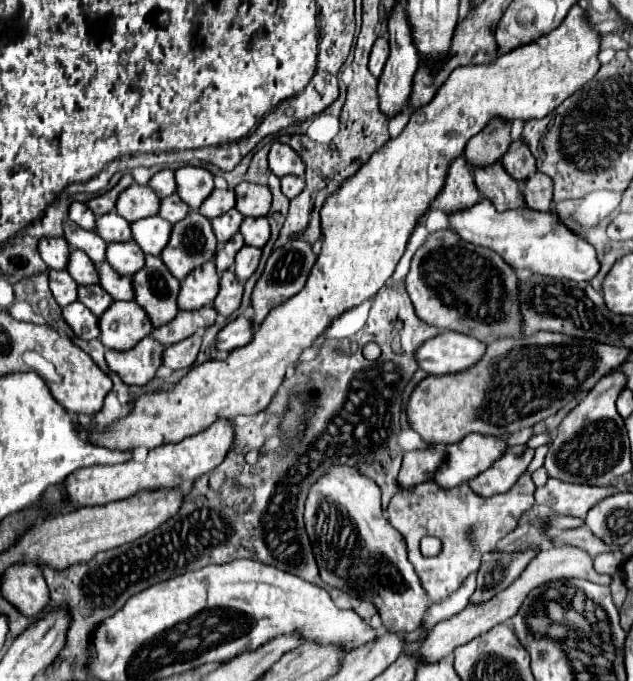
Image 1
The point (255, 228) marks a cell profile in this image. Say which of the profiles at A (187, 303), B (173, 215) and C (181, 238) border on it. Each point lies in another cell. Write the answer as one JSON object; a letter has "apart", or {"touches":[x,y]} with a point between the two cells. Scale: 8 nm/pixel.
{"A":"apart","B":"apart","C":"apart"}

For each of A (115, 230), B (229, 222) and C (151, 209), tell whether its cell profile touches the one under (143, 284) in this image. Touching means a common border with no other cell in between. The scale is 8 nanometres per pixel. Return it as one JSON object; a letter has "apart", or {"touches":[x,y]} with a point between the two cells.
{"A":"apart","B":"apart","C":"apart"}

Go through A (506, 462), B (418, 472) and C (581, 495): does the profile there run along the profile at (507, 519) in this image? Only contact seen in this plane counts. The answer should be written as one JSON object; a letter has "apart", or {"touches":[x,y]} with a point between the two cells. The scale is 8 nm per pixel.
{"A":{"touches":[496,493]},"B":{"touches":[415,486]},"C":{"touches":[534,497]}}

